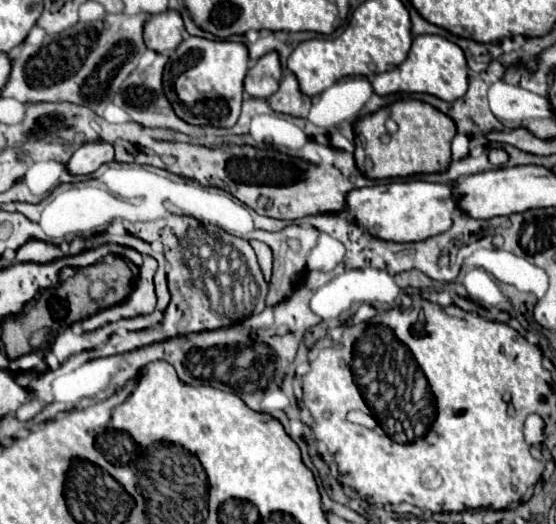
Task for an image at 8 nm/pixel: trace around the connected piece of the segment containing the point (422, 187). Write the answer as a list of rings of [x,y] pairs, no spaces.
[[[392,181],[374,187],[352,189],[352,193],[346,197],[346,211],[352,215],[352,221],[372,237],[396,243],[416,243],[440,235],[452,225],[456,199],[452,197],[448,183]]]

